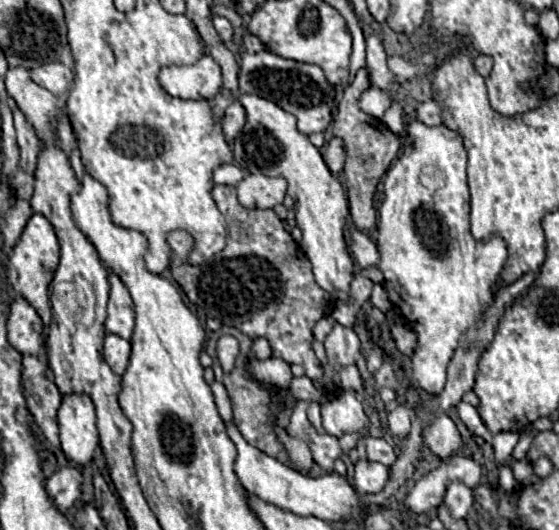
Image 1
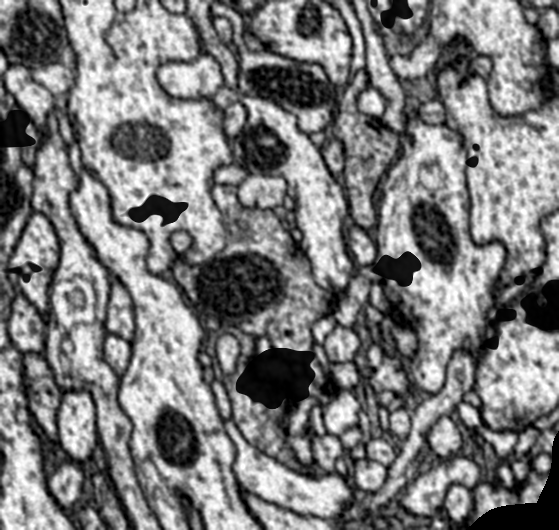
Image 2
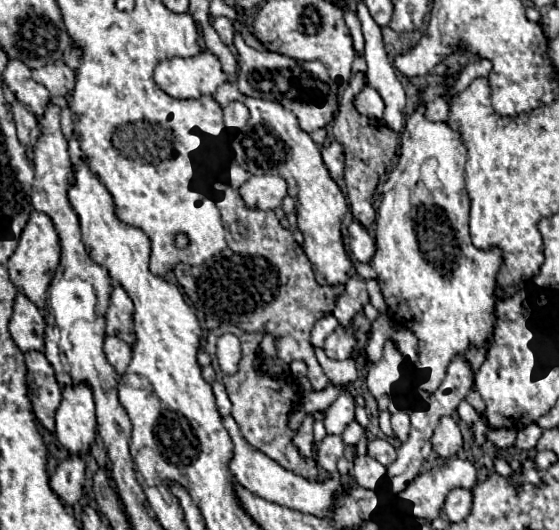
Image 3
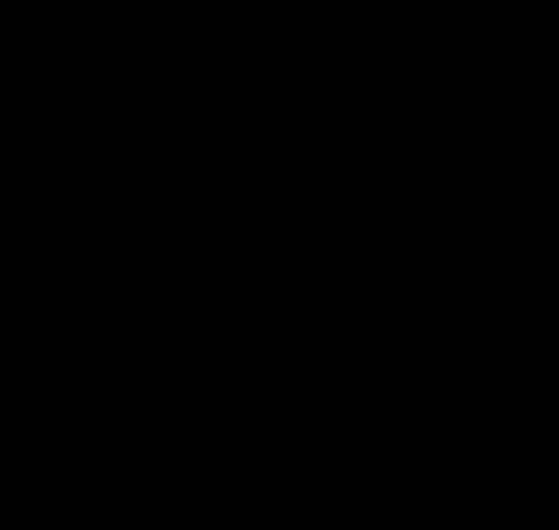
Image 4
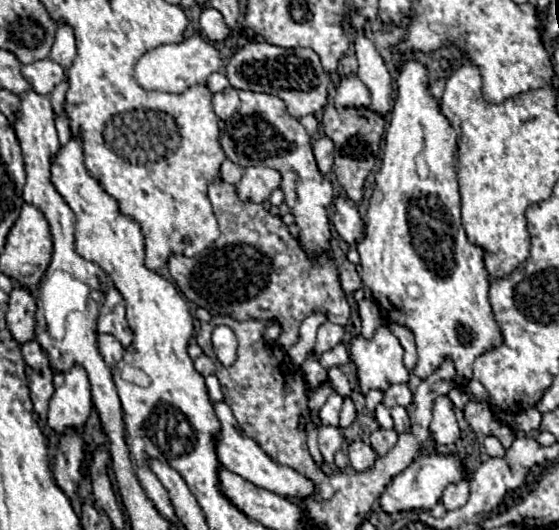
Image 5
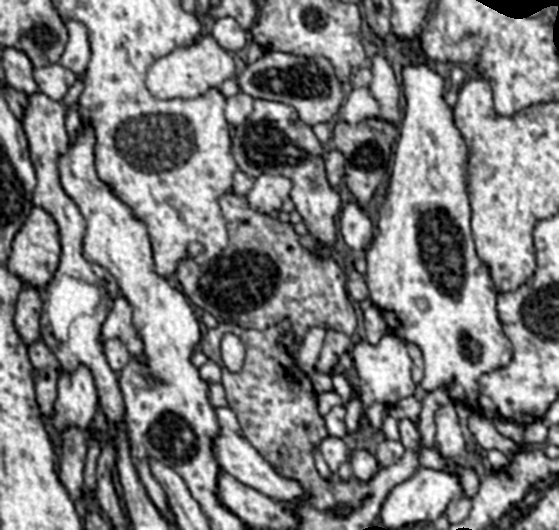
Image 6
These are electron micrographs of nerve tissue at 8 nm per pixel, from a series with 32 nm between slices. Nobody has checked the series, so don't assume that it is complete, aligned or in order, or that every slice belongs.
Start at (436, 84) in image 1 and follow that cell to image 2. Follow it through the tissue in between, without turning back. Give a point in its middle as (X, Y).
(519, 169)

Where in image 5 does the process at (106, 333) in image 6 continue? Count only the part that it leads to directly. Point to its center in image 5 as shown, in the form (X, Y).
(112, 319)

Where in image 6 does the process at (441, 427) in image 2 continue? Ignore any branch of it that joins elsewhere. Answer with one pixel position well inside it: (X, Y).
(450, 443)

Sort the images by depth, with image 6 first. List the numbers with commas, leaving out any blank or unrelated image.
6, 5, 3, 2, 1

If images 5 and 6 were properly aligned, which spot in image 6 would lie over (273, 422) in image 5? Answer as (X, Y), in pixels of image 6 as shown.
(278, 431)

